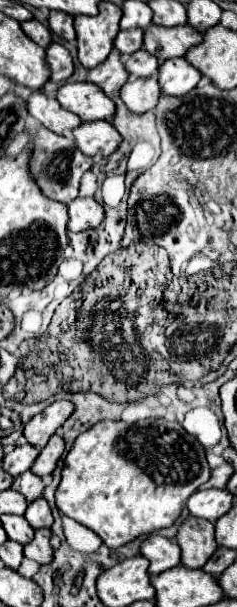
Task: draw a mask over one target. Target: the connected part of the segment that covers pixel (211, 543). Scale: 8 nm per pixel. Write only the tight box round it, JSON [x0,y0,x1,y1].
[176,517,218,569]

